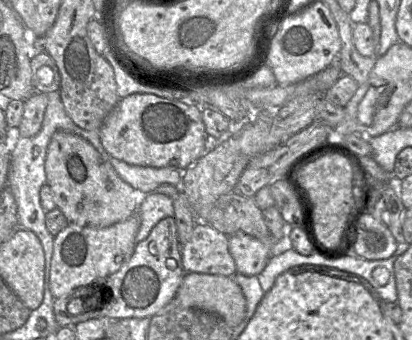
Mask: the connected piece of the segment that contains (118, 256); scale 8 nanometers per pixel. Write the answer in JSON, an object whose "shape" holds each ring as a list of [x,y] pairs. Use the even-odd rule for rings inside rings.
{"shape":[[[138,214],[105,228],[69,223],[54,238],[49,283],[53,297],[57,299],[76,288],[91,285],[123,267],[134,253],[140,224]]]}

